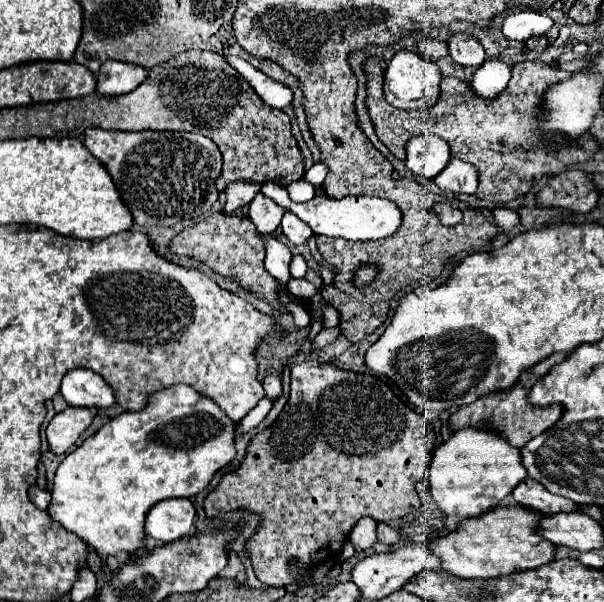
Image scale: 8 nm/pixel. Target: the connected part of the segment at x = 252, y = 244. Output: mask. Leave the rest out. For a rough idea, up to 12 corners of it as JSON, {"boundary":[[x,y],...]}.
{"boundary":[[222,212],[168,248],[238,282],[280,314],[276,278],[248,218]]}

